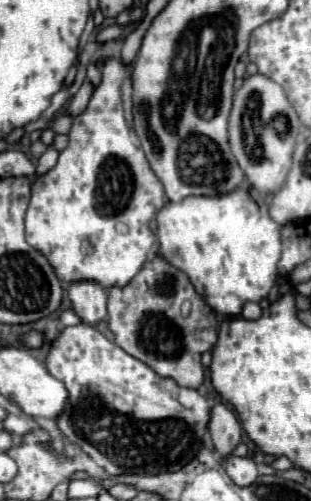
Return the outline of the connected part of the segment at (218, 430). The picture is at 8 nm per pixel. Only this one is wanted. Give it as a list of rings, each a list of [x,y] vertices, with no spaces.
[[[215,403],[211,407],[211,419],[209,419],[209,433],[213,439],[213,445],[219,453],[229,455],[241,441],[241,425],[225,403]]]

